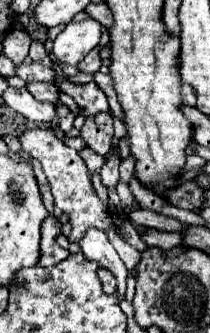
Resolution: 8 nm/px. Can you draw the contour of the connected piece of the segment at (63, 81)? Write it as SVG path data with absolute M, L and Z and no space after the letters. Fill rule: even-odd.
M54 71L54 81L60 87L60 91L64 91L66 95L70 95L76 101L80 115L94 117L102 111L108 111L106 95L96 87L94 81L86 83L86 85L76 85L76 83L70 83L64 75L58 75L56 71Z

